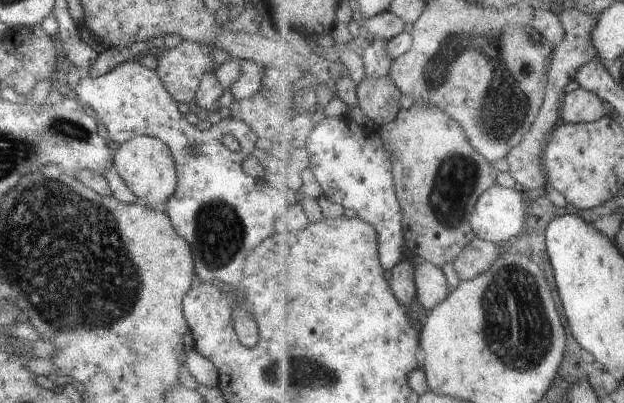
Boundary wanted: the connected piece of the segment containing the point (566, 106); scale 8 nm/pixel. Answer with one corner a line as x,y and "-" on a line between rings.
582,86
567,95
563,100
563,123
597,122
608,116
607,104
599,96

